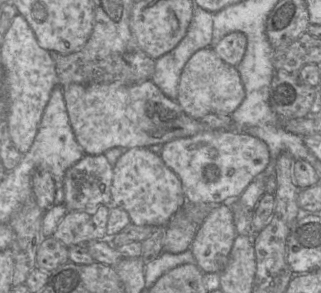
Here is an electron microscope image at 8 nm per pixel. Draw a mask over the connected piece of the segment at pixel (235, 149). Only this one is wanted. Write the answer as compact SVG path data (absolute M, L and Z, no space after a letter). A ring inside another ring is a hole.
M206 130L194 136L173 139L162 145L160 156L179 177L186 202L224 204L227 207L230 207L232 200L238 199L255 178L262 176L270 160L269 149L264 141L236 130Z

